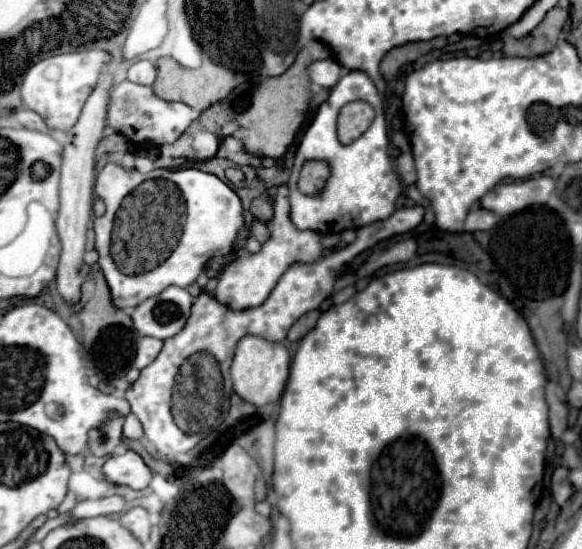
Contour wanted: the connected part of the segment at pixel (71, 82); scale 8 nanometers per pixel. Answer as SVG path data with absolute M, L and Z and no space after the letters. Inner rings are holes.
M93 49L93 51L79 51L79 53L61 53L35 63L25 75L21 87L21 97L25 107L37 111L47 121L47 125L53 127L55 131L71 129L77 123L87 97L97 85L103 67L111 59L113 57L107 51Z

